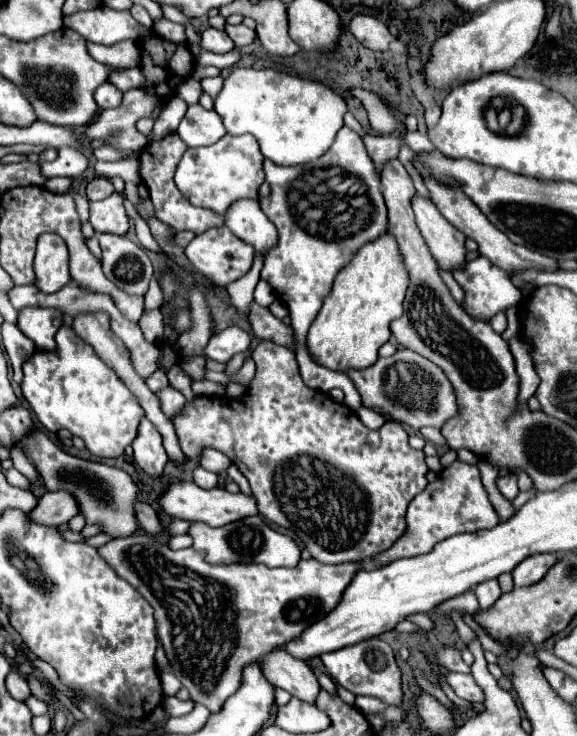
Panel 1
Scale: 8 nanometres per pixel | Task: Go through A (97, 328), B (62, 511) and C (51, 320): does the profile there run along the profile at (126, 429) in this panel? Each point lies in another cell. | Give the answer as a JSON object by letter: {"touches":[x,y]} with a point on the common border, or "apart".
{"A":{"touches":[110,368]},"B":"apart","C":{"touches":[55,342]}}

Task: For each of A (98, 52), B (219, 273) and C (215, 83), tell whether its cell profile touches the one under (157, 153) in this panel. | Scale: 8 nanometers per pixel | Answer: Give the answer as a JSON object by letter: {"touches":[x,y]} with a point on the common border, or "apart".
{"A":"apart","B":{"touches":[209,228]},"C":"apart"}

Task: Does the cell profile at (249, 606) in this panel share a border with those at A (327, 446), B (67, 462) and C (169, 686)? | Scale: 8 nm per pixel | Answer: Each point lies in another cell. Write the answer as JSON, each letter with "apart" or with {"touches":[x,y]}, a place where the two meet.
{"A":{"touches":[333,564]},"B":{"touches":[123,536]},"C":{"touches":[176,676]}}

